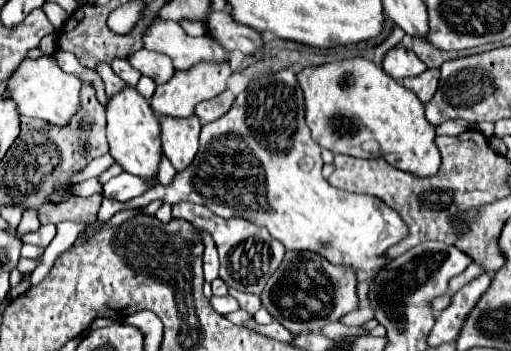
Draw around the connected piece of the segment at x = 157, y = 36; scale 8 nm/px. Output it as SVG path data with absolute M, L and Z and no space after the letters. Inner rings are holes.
M153 18L147 30L143 32L143 46L147 50L157 50L167 54L173 60L173 66L177 70L187 70L189 66L209 60L209 62L221 62L227 60L225 50L213 42L211 36L189 36L177 22Z

